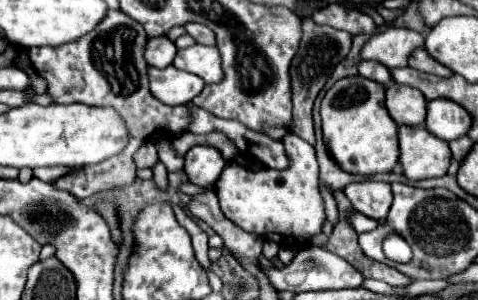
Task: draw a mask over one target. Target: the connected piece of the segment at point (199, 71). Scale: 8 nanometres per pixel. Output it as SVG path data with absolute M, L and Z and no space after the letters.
M193 44L191 48L177 50L173 64L179 70L185 70L185 72L191 72L191 74L203 78L205 84L215 84L223 78L221 56L215 46Z

